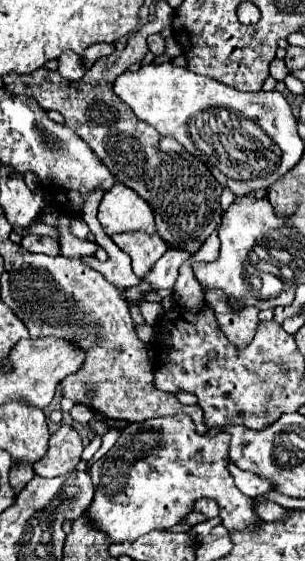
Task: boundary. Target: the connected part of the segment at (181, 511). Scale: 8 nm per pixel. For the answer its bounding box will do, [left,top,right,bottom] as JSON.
[85,414,261,542]

